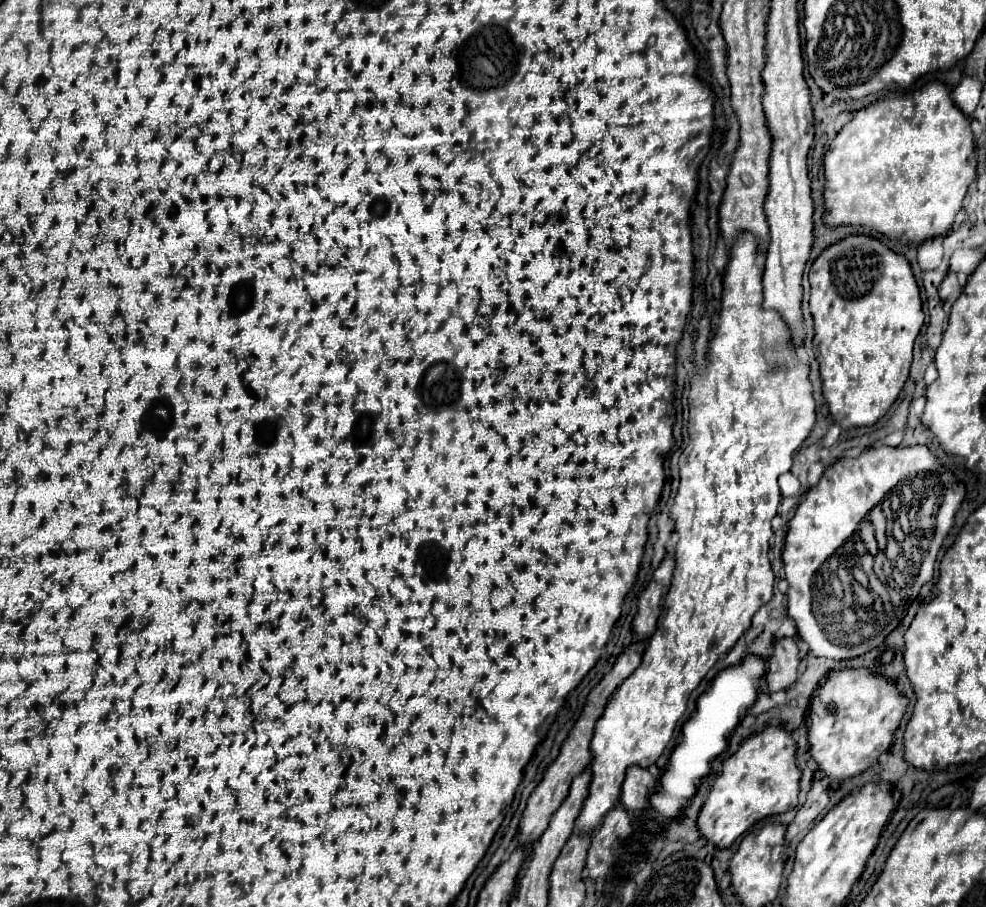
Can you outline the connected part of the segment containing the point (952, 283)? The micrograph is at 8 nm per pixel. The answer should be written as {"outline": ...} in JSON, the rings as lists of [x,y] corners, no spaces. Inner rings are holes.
{"outline":[[[949,273],[949,275],[943,279],[943,283],[939,285],[939,297],[941,297],[941,301],[945,303],[957,289],[959,289],[957,275],[955,275],[955,273]]]}

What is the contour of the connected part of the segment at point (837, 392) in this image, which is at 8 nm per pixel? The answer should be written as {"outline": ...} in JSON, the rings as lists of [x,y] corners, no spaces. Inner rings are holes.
{"outline":[[[849,235],[829,247],[813,261],[809,271],[809,309],[815,323],[815,357],[823,377],[823,397],[829,411],[843,429],[873,425],[897,399],[909,377],[913,343],[923,327],[919,287],[911,263],[903,253],[891,251],[881,239],[871,235]]]}

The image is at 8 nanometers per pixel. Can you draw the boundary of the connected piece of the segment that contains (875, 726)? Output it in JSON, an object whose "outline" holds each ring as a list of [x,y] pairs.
{"outline":[[[841,669],[831,671],[827,681],[815,691],[809,709],[809,753],[819,763],[819,769],[831,781],[847,779],[869,769],[881,753],[885,753],[893,743],[893,733],[897,731],[909,699],[899,689],[897,681],[883,681],[867,669]]]}

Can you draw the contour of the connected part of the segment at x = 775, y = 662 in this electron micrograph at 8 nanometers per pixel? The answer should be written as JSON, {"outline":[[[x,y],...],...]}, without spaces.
{"outline":[[[793,639],[775,641],[775,651],[769,659],[769,667],[765,673],[765,683],[771,691],[789,689],[799,673],[799,649]]]}

